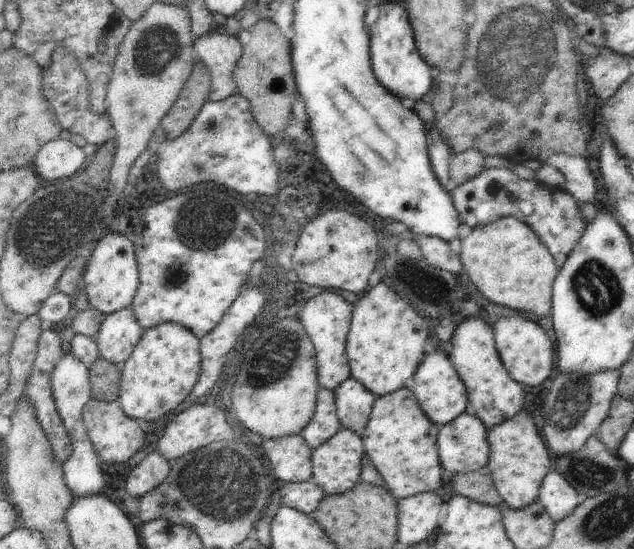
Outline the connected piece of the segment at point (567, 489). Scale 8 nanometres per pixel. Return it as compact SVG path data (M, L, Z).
M553 470L542 482L538 501L554 522L558 523L568 518L579 506L578 495L566 478Z

